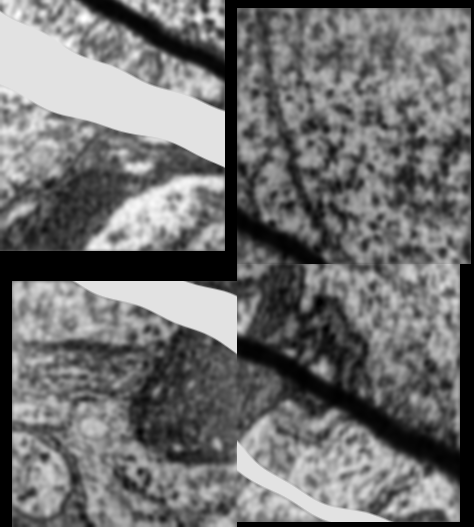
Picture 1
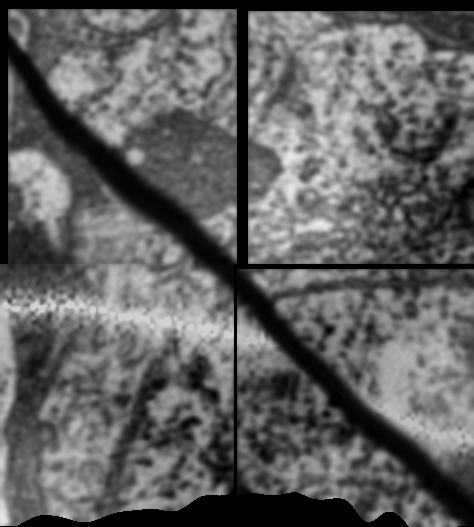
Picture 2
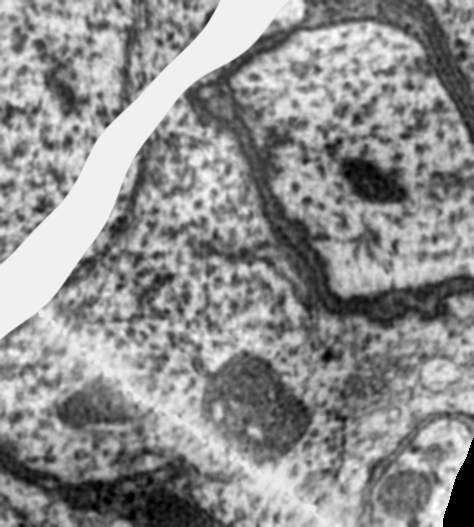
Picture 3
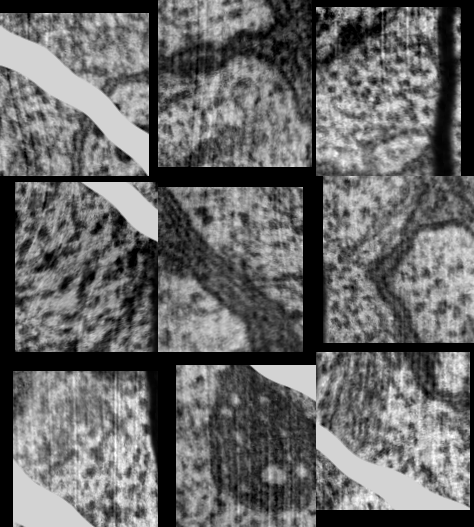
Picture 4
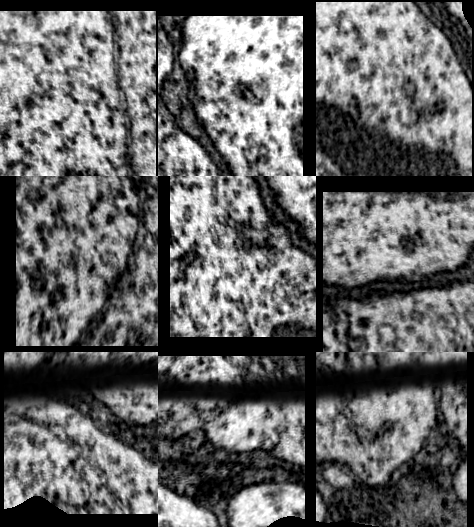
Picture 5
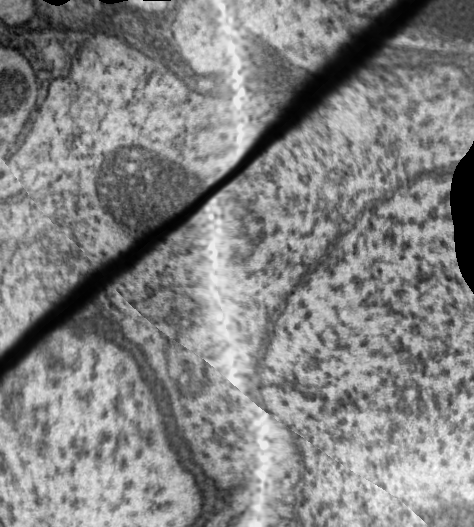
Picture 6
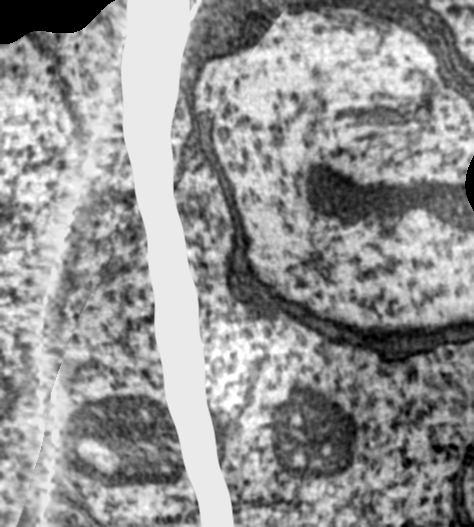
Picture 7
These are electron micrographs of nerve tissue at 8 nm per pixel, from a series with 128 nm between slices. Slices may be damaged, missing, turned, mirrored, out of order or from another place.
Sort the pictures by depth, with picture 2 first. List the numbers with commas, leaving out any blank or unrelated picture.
2, 1, 4, 6, 3, 5, 7

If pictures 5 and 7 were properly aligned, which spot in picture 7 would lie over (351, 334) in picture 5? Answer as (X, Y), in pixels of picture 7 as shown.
(355, 362)

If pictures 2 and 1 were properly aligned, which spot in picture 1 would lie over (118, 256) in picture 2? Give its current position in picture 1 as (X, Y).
(65, 141)

